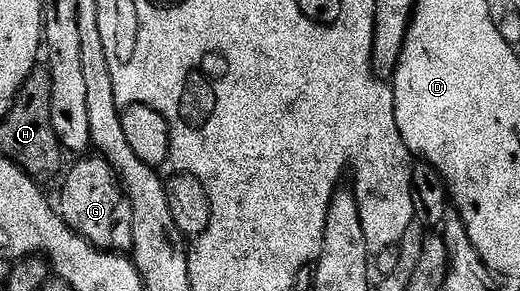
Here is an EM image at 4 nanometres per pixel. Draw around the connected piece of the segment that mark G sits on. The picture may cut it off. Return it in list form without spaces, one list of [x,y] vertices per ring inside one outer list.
[[[90,154],[75,160],[78,161],[71,166],[70,173],[69,168],[65,173],[67,176],[62,184],[62,197],[56,200],[62,221],[103,252],[129,253],[134,246],[134,215],[121,180],[101,155]]]

